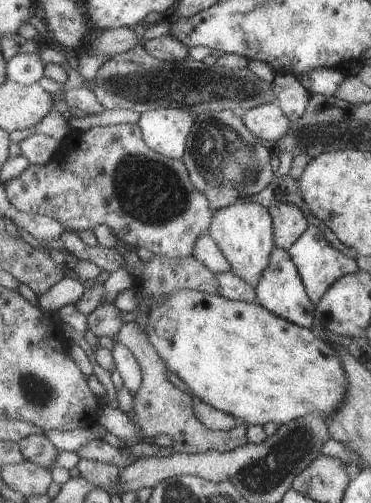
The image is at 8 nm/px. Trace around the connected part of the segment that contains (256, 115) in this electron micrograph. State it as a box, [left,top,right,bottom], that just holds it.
[239,103,289,145]

